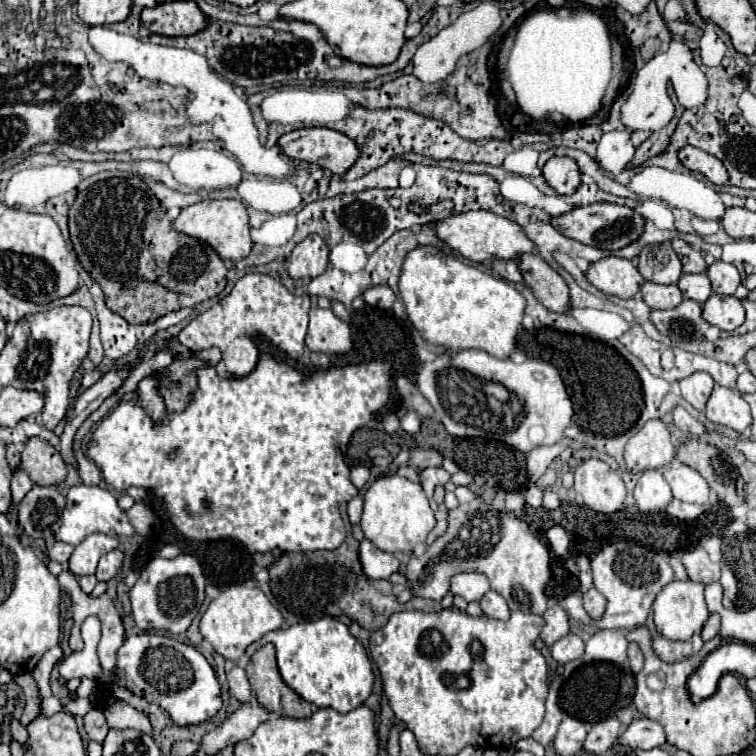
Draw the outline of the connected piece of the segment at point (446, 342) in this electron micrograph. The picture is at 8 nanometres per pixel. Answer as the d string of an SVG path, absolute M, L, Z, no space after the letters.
M423 245L407 253L399 277L399 293L405 303L409 321L425 341L443 345L446 351L483 351L491 357L511 359L515 363L516 352L519 352L516 346L517 331L523 319L525 297L509 281L497 279L487 271L471 267L455 255L449 255L433 245Z

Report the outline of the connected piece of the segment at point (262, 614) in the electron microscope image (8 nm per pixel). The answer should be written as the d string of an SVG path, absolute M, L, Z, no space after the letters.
M229 585L221 591L217 599L211 601L207 611L203 613L199 631L211 643L213 651L217 651L229 661L239 661L239 657L253 641L261 639L269 631L279 629L281 623L283 623L281 613L269 603L269 599L261 589L245 585Z

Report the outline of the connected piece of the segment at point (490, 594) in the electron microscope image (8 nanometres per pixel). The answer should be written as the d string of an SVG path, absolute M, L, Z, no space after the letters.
M487 591L483 595L483 599L479 601L481 605L481 611L487 615L487 617L493 617L493 619L507 619L509 617L509 609L507 609L507 603L503 601L503 597L499 597L499 593L495 591Z

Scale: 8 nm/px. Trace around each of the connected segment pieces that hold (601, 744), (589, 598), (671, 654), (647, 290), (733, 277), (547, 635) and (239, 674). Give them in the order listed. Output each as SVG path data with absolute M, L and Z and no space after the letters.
M617 719L595 723L583 743L583 749L591 755L605 755L613 747L619 733L621 733L621 723Z
M591 587L585 595L583 595L583 607L587 611L587 615L593 619L593 621L599 621L603 617L603 611L605 611L605 597L595 589Z
M695 633L689 641L671 641L671 639L657 635L653 637L653 645L655 645L655 653L659 653L663 661L675 663L675 661L683 661L695 655L701 649L703 639L701 639L701 633Z
M651 281L643 285L641 295L651 309L675 309L683 301L677 285L657 285Z
M717 261L707 269L707 275L711 279L713 291L719 295L733 295L735 289L741 285L741 277L739 271L735 269L735 265L725 263L725 261Z
M553 605L543 613L543 629L541 629L541 639L545 645L553 645L559 637L569 633L569 615L561 605Z
M235 665L227 673L227 683L229 683L229 695L231 697L235 697L241 703L247 703L251 699L251 685L249 685L249 679L247 679L243 667Z

